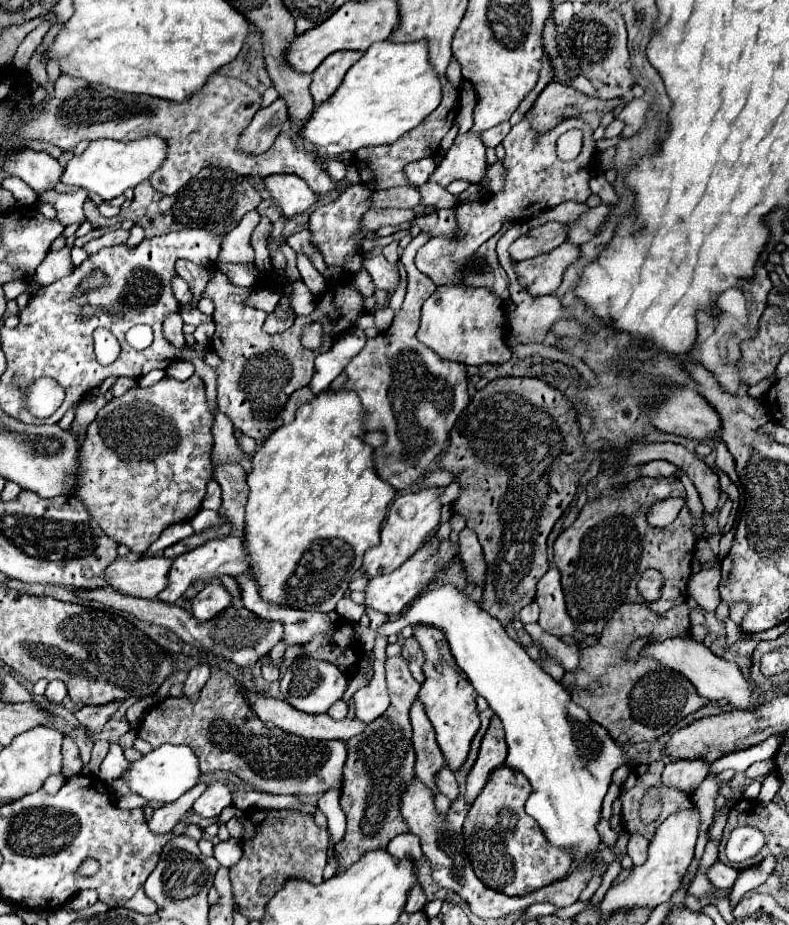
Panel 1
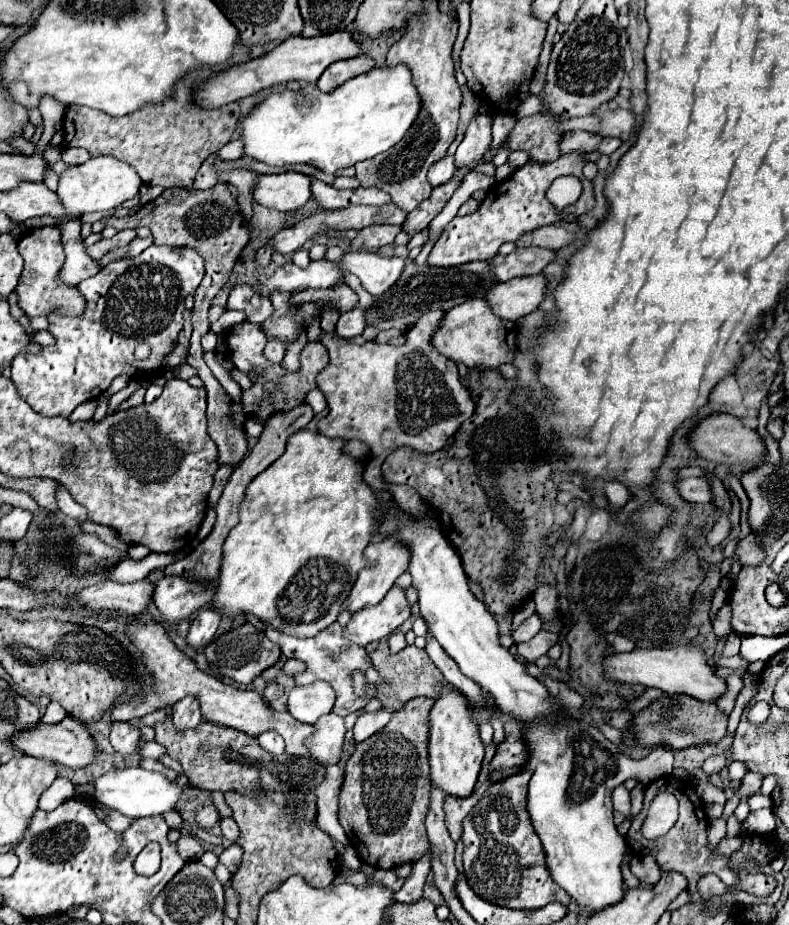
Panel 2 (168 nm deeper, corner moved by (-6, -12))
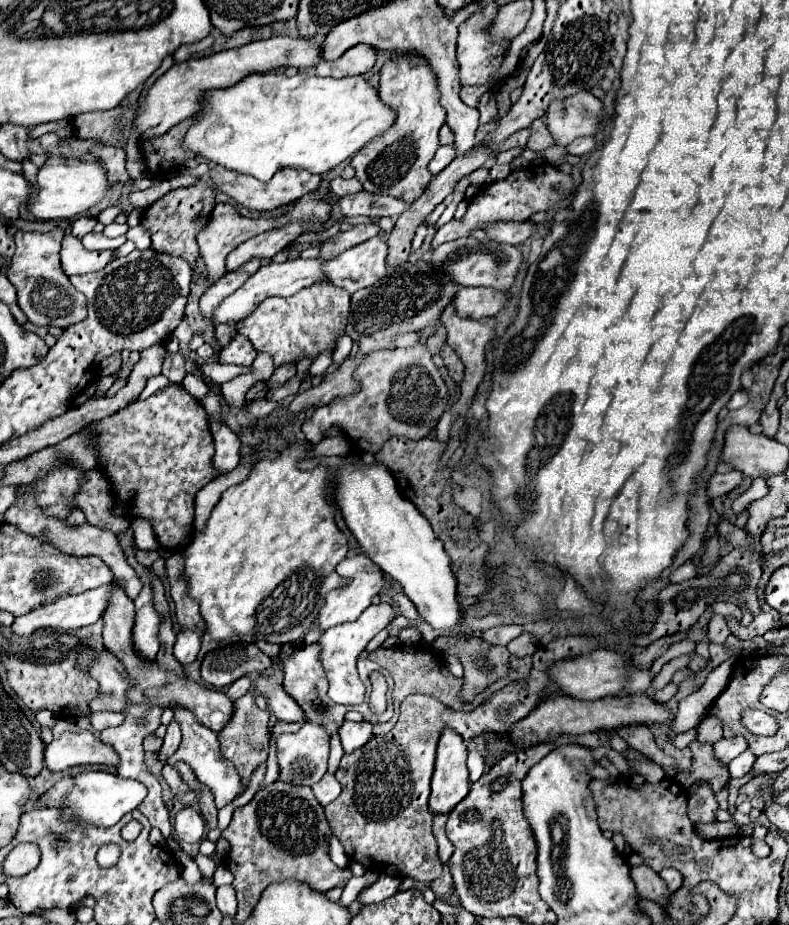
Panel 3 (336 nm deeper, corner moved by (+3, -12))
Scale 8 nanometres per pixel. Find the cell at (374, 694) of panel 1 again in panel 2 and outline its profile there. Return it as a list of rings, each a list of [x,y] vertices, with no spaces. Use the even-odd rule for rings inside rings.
[[[381,708],[377,712],[367,712],[367,714],[361,714],[355,722],[355,728],[353,728],[353,734],[355,734],[355,740],[357,742],[363,742],[367,740],[369,736],[373,736],[375,732],[379,732],[389,720],[391,720],[393,712],[387,710],[387,708]]]

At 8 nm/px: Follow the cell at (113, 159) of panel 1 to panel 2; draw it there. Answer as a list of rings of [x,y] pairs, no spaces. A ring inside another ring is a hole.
[[[97,156],[87,160],[85,164],[71,166],[61,174],[59,180],[59,200],[71,214],[85,214],[85,212],[97,212],[97,210],[113,210],[125,200],[131,200],[137,196],[143,180],[139,180],[139,174],[121,160],[115,160],[113,156]]]

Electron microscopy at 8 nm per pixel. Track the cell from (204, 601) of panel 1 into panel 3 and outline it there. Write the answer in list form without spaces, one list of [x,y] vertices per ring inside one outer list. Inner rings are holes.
[[[186,630],[178,632],[176,644],[174,644],[174,656],[180,664],[192,664],[200,652],[200,640],[202,632],[200,630]]]

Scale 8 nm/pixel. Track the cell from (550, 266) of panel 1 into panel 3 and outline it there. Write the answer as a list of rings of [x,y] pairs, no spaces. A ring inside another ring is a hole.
[[[460,288],[452,300],[454,310],[462,318],[496,316],[504,306],[506,294],[490,288]]]

